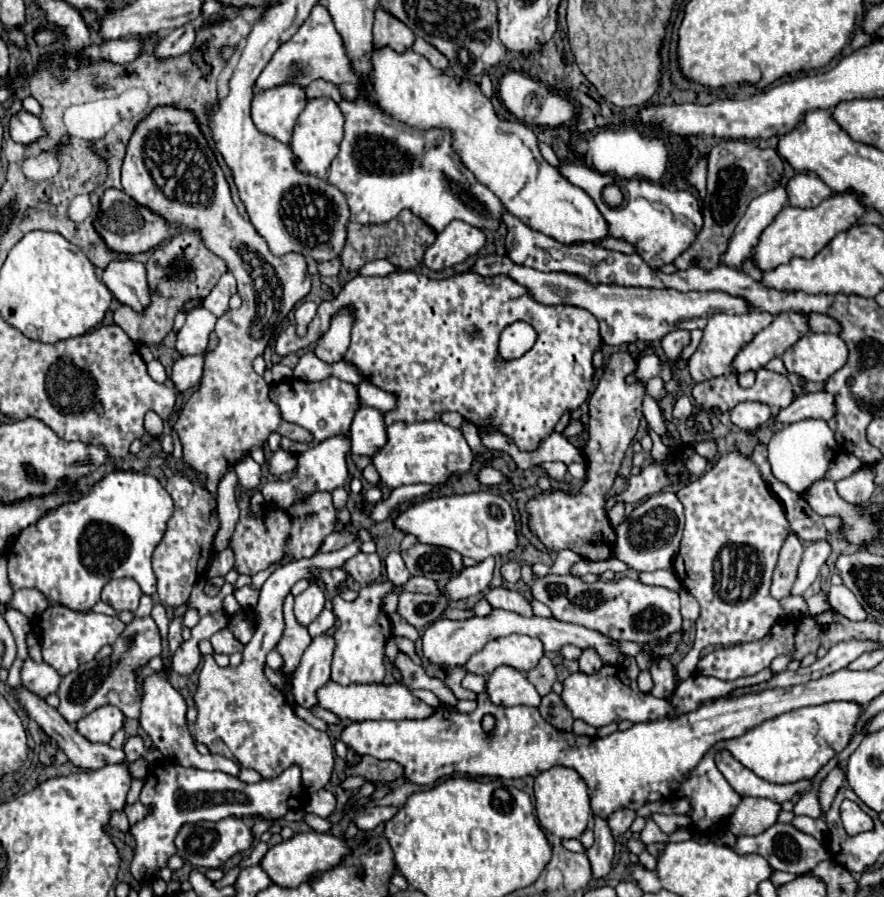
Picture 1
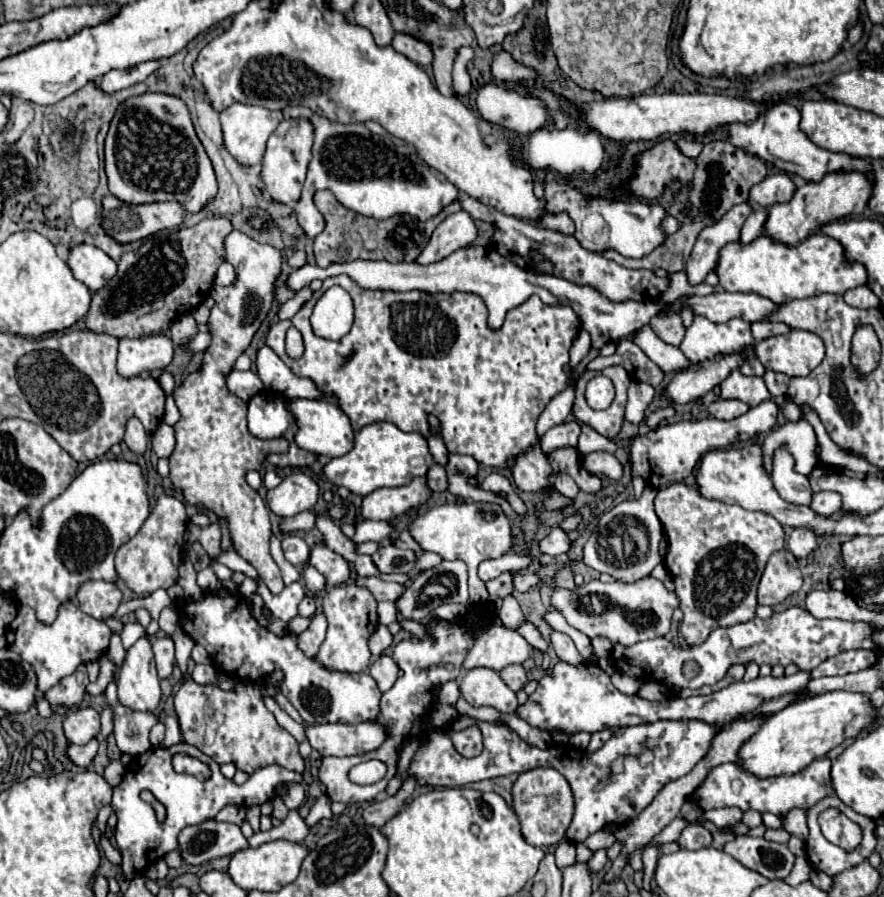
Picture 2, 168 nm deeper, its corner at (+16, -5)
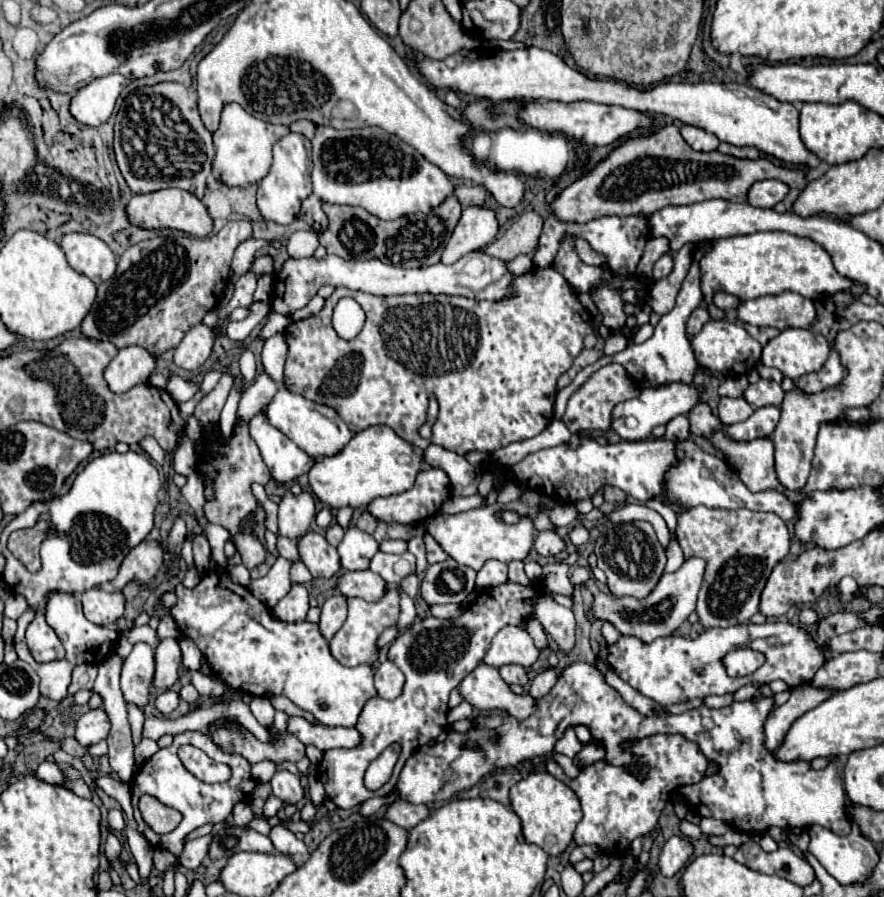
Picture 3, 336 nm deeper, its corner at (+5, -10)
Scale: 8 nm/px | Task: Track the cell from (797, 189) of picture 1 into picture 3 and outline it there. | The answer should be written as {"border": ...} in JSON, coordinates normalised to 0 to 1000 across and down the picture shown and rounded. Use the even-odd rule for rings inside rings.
{"border":[[[863,200],[850,206],[845,215],[845,226],[852,231],[877,231],[893,215],[893,208],[877,200]]]}

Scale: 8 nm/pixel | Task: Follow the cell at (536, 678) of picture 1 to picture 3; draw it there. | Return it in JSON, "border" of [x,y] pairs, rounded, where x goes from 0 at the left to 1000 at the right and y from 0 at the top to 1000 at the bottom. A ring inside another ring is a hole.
{"border":[[[569,741],[564,744],[564,750],[574,761],[587,761],[587,764],[596,761],[596,748],[589,741]]]}

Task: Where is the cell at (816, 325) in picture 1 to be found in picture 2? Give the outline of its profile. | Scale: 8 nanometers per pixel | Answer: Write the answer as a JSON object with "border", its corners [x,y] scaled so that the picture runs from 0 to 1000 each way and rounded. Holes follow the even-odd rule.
{"border":[[[853,359],[851,361],[851,375],[855,381],[878,375],[878,372],[891,372],[896,366],[885,359]]]}

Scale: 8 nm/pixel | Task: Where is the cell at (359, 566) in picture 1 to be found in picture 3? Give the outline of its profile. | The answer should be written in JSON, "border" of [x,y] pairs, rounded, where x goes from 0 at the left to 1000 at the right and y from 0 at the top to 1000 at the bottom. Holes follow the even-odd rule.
{"border":[[[350,592],[340,599],[340,625],[354,643],[377,643],[386,634],[381,612],[356,592]]]}

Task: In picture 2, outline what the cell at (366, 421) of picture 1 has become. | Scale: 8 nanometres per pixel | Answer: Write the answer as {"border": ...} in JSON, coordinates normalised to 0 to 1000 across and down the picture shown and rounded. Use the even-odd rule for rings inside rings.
{"border":[[[339,444],[339,446],[330,446],[328,457],[335,462],[335,468],[339,475],[333,491],[342,502],[382,511],[382,508],[394,506],[400,499],[400,479],[398,479],[396,466],[378,448],[373,448],[373,446],[342,446]]]}

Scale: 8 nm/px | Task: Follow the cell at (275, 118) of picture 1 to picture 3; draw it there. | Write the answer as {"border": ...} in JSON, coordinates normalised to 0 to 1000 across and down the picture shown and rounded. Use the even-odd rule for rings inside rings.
{"border":[[[257,115],[250,124],[250,137],[248,144],[241,148],[241,162],[243,162],[243,175],[241,175],[241,191],[248,193],[248,202],[257,208],[282,208],[293,204],[307,186],[307,164],[327,148],[327,142],[322,139],[307,139],[298,137],[295,133],[288,133],[282,128],[273,117]]]}

